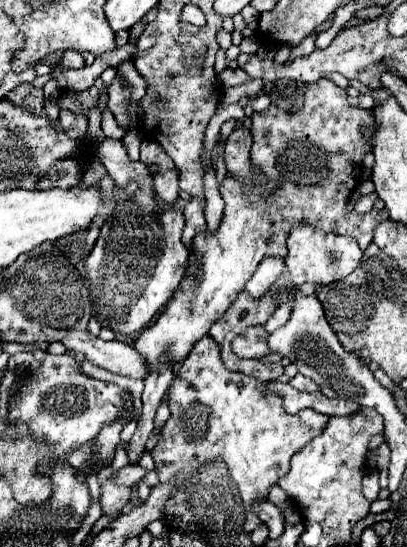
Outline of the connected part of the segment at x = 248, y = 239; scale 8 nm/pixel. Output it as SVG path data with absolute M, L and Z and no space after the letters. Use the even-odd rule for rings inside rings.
M327 78L307 84L305 106L297 114L285 114L273 106L253 114L251 160L271 180L283 184L283 190L273 196L271 204L263 200L257 206L245 206L237 180L225 176L221 186L225 200L223 222L215 234L205 232L193 242L195 256L201 258L201 276L197 278L197 266L189 264L187 276L165 312L133 344L149 360L149 368L157 366L163 352L171 356L173 364L179 364L193 350L195 342L209 334L211 324L225 314L261 260L287 256L287 236L295 224L305 222L329 234L351 236L363 250L369 246L375 226L387 220L389 212L371 210L361 216L345 212L345 206L359 184L363 156L373 150L369 140L373 124L371 110L349 106L347 92Z

